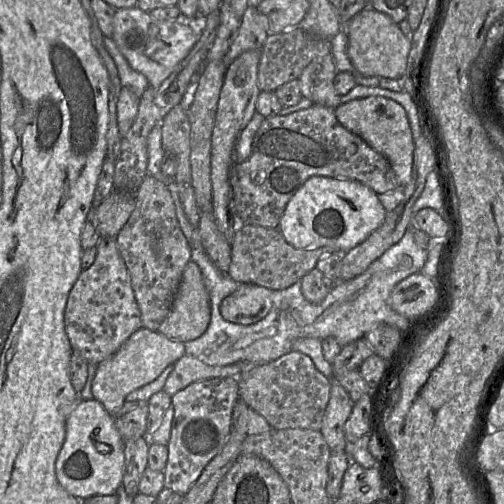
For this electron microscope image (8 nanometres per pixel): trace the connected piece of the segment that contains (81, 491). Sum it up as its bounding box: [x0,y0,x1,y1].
[55,400,125,500]

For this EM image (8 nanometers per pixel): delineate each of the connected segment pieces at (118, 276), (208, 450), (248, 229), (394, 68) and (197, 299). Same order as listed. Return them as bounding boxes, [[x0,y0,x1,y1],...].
[[64,237,142,365],[164,377,239,496],[228,224,335,290],[346,7,411,79],[157,261,211,342]]

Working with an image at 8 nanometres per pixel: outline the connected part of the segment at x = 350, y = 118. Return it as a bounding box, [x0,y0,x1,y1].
[335,96,414,187]

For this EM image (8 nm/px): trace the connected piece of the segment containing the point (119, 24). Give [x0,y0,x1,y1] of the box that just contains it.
[112,8,199,88]

